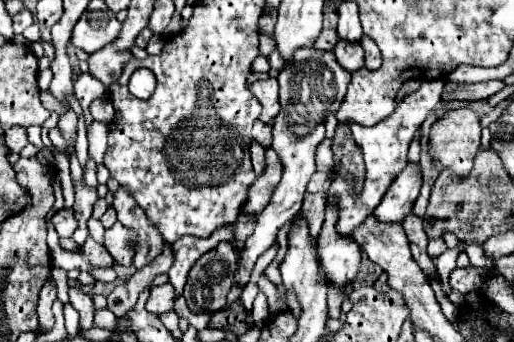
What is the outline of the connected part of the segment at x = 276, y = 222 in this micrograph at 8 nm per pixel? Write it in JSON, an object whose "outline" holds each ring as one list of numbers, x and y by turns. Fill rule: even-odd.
{"outline":[[299,49,293,57,291,65,285,65,279,71,279,85,281,85,281,111,273,119,273,151,279,155,283,165,283,175,279,185,273,191,269,205,257,215,257,225,253,235,245,241,243,249,239,251,239,271,237,271,237,285,245,287,257,257,269,249,275,241,277,231,283,227,285,221,293,219,303,203,305,187,315,173,315,147,325,137,325,117,335,113,345,97,349,85,349,73,341,69,337,59,331,51,317,51,317,49]]}

